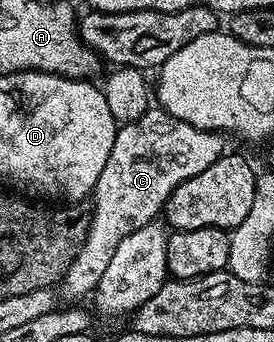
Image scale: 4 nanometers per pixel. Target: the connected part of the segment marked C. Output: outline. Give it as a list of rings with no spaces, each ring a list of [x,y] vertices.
[[[149,108],[143,116],[132,123],[121,125],[116,131],[114,148],[110,148],[110,160],[106,160],[106,168],[102,168],[102,176],[98,176],[96,187],[90,195],[90,217],[88,220],[88,234],[80,251],[74,256],[70,268],[64,274],[62,287],[68,300],[84,300],[93,293],[102,280],[102,272],[106,272],[106,264],[110,264],[112,250],[130,236],[138,228],[153,221],[163,211],[166,200],[178,184],[190,180],[190,176],[198,176],[198,172],[206,172],[214,160],[218,160],[225,153],[225,139],[219,133],[201,130],[199,126],[186,124],[184,119],[175,118],[159,108]]]

